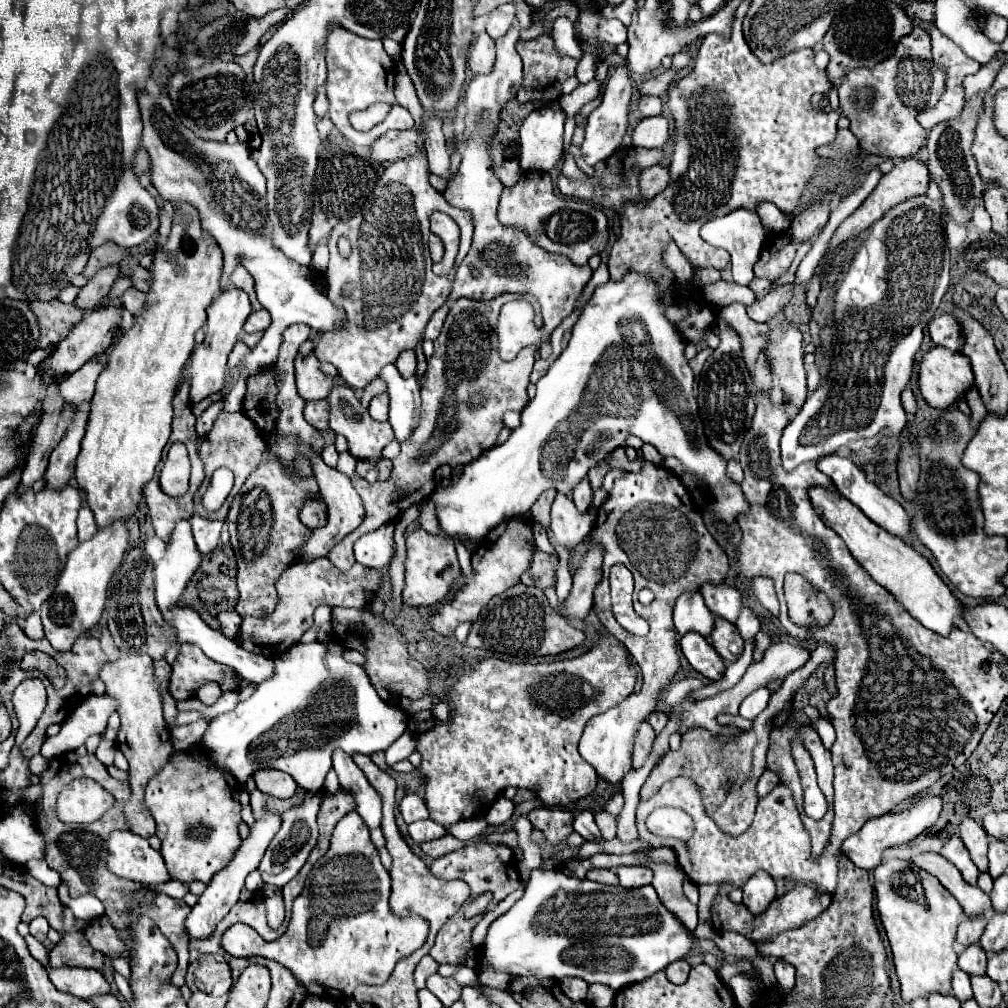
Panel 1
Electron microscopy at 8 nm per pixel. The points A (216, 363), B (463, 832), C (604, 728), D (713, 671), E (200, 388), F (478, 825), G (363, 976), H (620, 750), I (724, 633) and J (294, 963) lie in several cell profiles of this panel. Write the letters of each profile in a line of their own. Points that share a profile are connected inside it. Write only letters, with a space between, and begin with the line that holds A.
A E
B F
C H
D
G J
I

